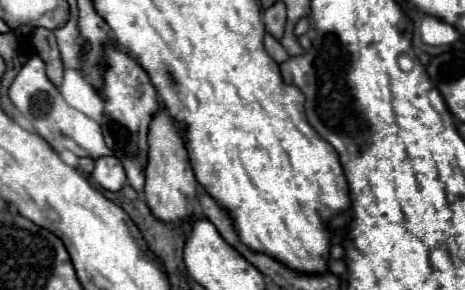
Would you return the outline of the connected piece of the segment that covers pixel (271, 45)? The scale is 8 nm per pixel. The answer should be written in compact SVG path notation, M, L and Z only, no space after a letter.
M266 33L266 37L264 37L264 47L266 47L268 55L270 55L276 63L284 63L286 59L290 59L288 53L286 53L286 49L284 49L284 47L278 43L278 39L274 39L270 33Z

